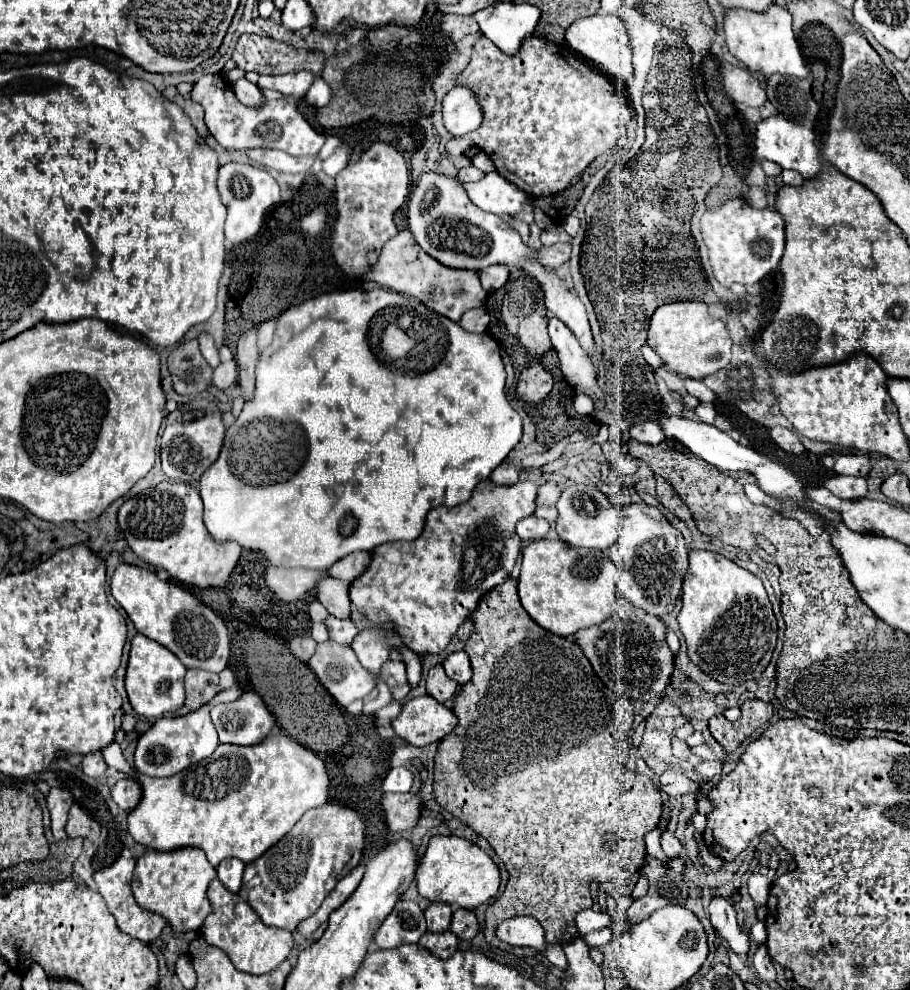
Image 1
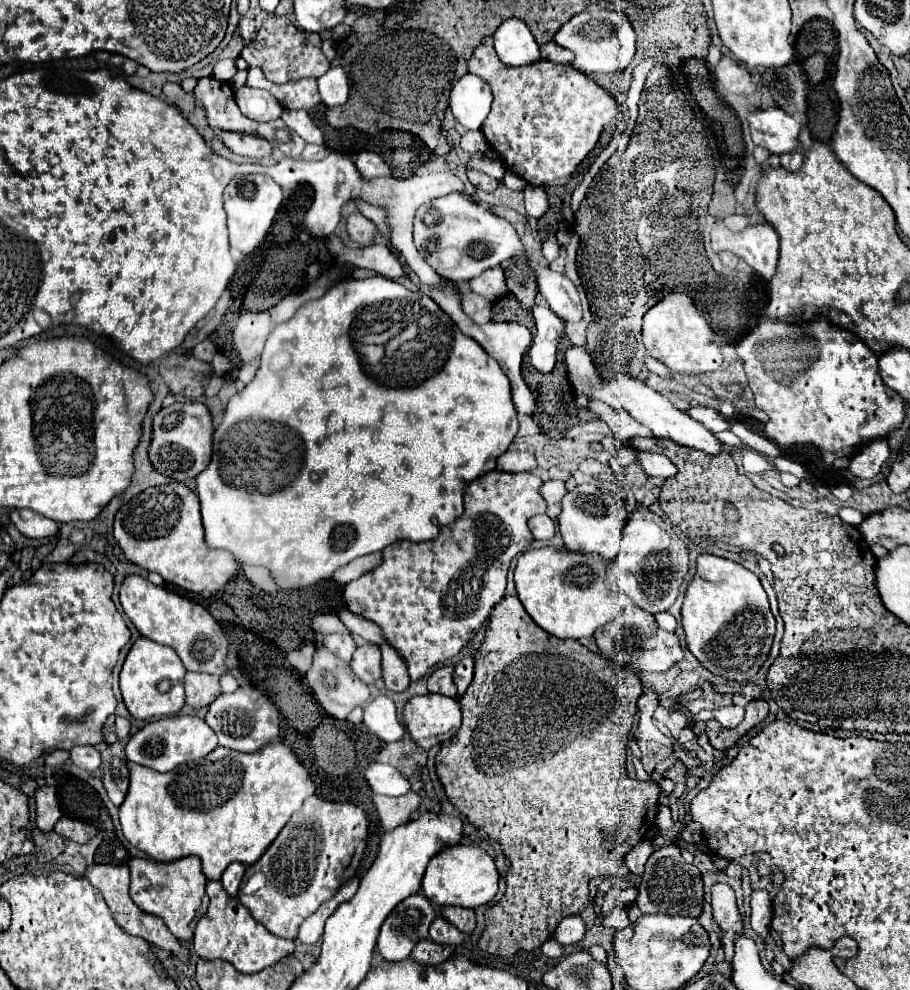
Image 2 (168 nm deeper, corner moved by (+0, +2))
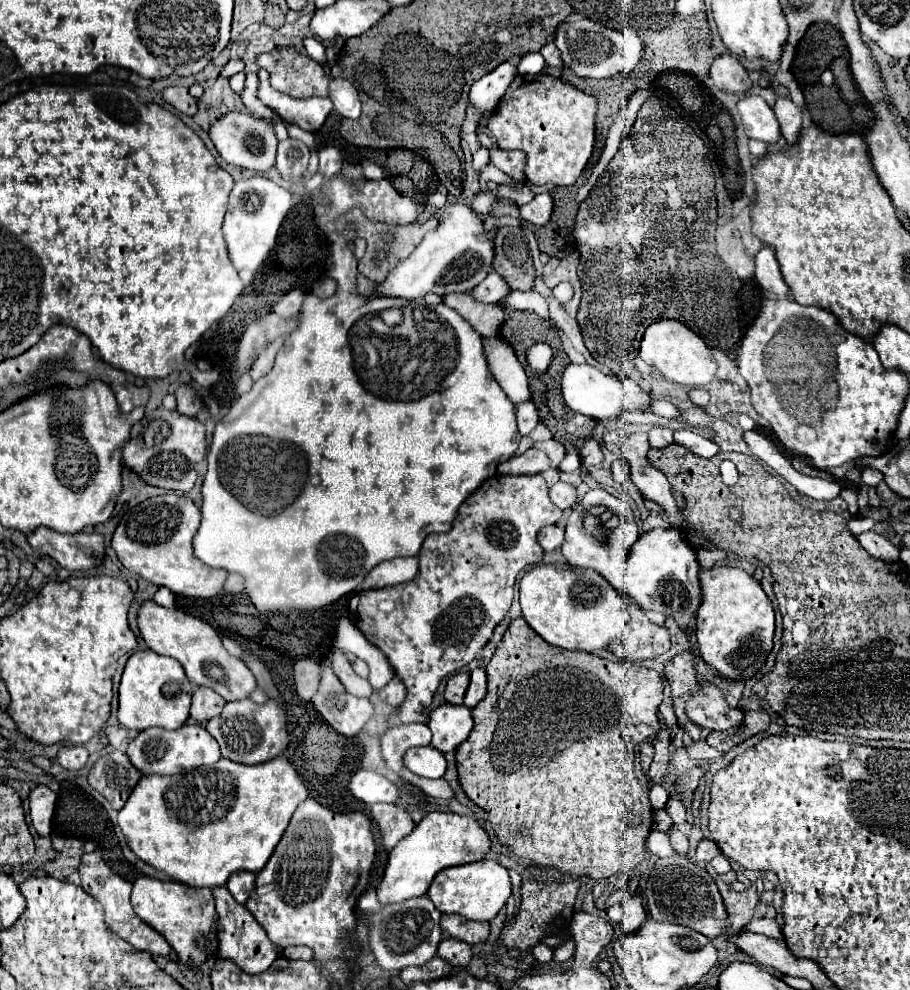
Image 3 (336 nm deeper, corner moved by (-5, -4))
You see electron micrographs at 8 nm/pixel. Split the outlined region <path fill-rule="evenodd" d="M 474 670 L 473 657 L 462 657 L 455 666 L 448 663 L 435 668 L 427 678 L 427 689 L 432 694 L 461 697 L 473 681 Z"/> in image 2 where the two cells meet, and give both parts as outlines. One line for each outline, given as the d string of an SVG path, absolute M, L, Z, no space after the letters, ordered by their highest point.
M462 657L455 665L454 683L457 687L457 697L461 697L466 693L473 681L475 670L475 660L473 657Z
M448 663L433 670L427 678L427 689L432 694L457 697L457 687L454 683L455 666Z

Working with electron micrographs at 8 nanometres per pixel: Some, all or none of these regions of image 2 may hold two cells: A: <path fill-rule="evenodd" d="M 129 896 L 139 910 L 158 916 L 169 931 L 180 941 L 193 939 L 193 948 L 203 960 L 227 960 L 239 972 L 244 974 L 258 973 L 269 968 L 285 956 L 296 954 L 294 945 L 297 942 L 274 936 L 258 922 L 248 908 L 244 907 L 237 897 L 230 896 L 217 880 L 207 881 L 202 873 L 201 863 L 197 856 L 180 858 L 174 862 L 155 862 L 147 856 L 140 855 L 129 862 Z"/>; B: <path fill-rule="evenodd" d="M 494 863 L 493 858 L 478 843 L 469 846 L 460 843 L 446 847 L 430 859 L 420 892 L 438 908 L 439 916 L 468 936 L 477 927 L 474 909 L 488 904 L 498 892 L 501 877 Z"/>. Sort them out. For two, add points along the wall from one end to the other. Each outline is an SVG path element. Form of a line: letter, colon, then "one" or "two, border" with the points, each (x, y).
A: two, border (207, 881), (204, 889), (208, 897), (208, 905), (205, 914), (195, 925), (193, 938)
B: two, border (438, 908), (452, 905), (473, 909)

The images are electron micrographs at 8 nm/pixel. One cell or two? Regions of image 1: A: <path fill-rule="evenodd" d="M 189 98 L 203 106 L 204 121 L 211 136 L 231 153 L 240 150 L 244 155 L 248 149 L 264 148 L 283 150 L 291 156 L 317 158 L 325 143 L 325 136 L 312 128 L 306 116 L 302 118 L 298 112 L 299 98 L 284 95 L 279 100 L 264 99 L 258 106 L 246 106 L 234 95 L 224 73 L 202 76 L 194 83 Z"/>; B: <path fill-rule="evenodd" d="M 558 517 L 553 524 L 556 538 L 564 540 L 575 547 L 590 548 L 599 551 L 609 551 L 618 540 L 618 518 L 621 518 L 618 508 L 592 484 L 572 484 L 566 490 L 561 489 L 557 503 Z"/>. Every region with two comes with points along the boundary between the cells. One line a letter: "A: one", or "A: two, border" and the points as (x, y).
A: one
B: one

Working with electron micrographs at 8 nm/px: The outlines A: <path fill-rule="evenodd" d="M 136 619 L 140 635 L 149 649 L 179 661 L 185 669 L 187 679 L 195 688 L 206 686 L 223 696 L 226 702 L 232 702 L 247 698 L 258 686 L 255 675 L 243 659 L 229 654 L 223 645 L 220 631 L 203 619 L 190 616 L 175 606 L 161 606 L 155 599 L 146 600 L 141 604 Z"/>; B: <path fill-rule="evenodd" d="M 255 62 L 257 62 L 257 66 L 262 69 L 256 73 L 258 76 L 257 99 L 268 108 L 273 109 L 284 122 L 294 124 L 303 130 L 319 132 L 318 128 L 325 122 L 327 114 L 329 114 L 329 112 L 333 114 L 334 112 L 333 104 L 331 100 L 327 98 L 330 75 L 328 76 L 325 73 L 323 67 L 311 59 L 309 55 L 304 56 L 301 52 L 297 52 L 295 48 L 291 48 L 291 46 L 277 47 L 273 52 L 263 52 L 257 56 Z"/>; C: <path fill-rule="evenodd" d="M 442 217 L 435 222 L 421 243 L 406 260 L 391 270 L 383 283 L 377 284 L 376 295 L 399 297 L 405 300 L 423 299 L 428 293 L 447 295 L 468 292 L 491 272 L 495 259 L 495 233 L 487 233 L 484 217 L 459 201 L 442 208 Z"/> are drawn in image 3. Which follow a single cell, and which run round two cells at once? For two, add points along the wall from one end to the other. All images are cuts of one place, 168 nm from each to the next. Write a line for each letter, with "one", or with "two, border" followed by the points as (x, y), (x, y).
A: one
B: two, border (261, 70), (268, 74), (269, 82), (273, 87), (292, 97), (319, 95), (326, 98)
C: one

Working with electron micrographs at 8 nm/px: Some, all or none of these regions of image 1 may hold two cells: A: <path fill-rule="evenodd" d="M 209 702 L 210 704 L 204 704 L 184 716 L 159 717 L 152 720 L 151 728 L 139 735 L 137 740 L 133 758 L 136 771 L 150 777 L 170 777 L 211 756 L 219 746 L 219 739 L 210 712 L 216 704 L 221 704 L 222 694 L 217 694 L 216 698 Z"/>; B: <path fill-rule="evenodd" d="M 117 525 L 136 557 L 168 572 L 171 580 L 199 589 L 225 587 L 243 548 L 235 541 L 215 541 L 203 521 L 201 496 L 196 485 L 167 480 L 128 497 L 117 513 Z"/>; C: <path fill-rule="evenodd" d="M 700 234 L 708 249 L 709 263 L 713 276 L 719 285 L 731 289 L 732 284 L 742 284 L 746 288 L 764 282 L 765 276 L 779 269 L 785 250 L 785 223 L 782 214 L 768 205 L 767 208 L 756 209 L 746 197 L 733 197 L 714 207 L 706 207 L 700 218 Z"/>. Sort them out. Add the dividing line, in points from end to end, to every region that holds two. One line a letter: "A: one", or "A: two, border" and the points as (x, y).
A: one
B: one
C: one

